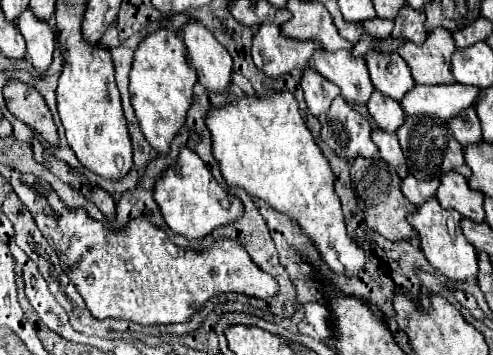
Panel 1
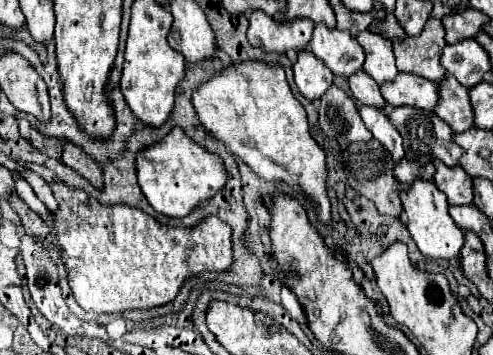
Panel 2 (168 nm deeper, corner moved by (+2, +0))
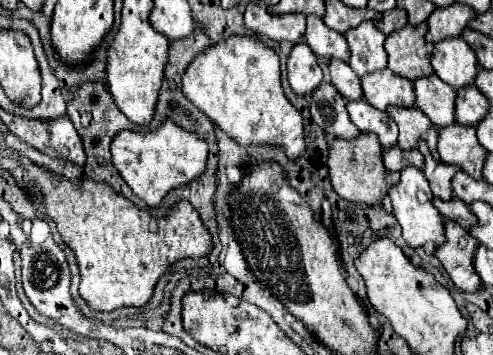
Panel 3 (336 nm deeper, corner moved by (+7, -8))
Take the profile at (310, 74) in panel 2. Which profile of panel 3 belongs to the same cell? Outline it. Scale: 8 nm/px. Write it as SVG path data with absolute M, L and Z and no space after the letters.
M305 42L293 46L287 58L287 78L291 90L303 96L309 96L323 80L323 72L317 64L317 56L313 56L311 48L307 48Z

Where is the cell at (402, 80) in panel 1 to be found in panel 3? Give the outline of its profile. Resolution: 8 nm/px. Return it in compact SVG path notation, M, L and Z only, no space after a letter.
M361 22L359 26L349 28L343 36L351 50L349 64L357 72L357 76L387 66L387 52L383 48L385 34L377 30L373 22Z

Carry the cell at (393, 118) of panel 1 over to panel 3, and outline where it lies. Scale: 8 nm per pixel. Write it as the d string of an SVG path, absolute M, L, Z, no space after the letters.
M331 60L329 72L331 72L331 84L341 92L343 98L347 98L347 100L363 98L359 76L353 72L353 68L349 68L347 62Z

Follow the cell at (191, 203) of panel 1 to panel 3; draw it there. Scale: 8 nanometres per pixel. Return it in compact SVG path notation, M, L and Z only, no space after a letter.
M165 120L159 128L145 134L131 130L115 134L111 142L111 154L115 168L119 170L121 178L129 184L129 188L151 208L157 208L163 196L173 186L181 186L203 174L209 150L203 138L183 130L173 120Z

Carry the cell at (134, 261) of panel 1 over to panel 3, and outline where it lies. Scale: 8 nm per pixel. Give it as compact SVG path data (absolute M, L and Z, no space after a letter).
M29 158L1 160L17 182L27 184L33 194L43 196L47 214L55 220L63 242L75 252L81 268L79 294L93 310L111 312L121 306L143 306L153 296L161 274L181 258L201 258L213 248L209 230L203 226L195 208L181 200L165 218L153 216L115 192L105 182L79 178L75 184L65 176L37 166Z

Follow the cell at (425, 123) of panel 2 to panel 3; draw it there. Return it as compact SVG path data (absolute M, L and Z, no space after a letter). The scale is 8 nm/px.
M389 106L387 114L395 120L399 126L399 148L409 150L417 146L417 140L423 138L429 146L429 152L439 160L437 156L437 128L433 122L419 110L419 108L403 108L403 106Z

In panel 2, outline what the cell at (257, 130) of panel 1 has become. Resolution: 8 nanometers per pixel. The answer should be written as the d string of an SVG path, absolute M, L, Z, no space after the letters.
M242 62L236 66L230 66L228 70L222 70L216 74L210 82L202 84L192 94L192 104L196 108L196 114L200 118L200 124L204 130L218 142L222 142L234 156L242 158L244 164L262 180L266 182L280 182L294 186L298 180L298 186L302 192L314 202L314 210L318 216L318 222L330 226L332 224L332 212L330 212L330 200L326 192L326 180L328 180L328 166L326 166L326 152L318 146L318 142L310 136L306 112L302 104L294 98L288 80L284 76L284 70L280 66L270 66L264 62Z

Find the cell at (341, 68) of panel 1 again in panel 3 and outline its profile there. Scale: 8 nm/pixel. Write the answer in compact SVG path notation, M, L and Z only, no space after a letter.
M309 14L307 16L307 32L305 40L309 48L323 58L339 58L339 60L349 60L349 46L345 44L343 34L331 30L325 26L323 18Z

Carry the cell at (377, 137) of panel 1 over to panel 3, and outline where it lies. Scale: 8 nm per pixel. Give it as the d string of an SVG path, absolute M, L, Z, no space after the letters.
M349 100L347 110L351 116L351 122L361 132L375 132L383 148L397 144L397 124L387 112L373 108L367 100Z

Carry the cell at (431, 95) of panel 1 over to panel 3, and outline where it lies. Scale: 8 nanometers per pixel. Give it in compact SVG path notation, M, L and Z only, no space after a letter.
M389 68L367 72L365 76L361 76L361 88L365 100L379 110L385 110L389 104L405 108L411 108L415 104L413 82L391 72Z

